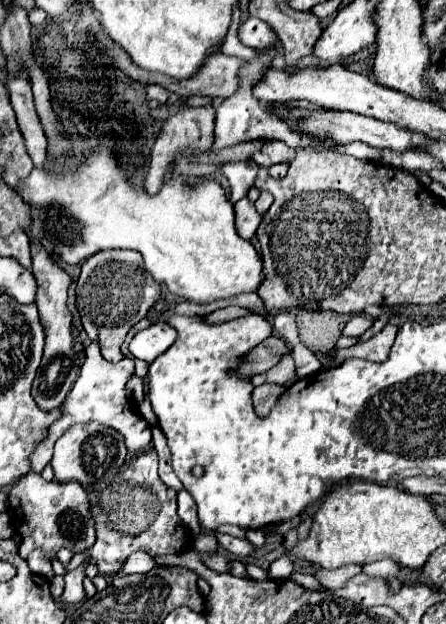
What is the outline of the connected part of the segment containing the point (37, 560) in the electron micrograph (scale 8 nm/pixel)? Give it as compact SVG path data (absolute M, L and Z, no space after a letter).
M33 550L33 552L31 552L31 556L27 558L27 564L29 564L29 568L31 568L35 574L43 574L43 576L47 576L47 578L51 578L51 576L53 576L51 562L43 556L43 552L41 552L41 550Z

